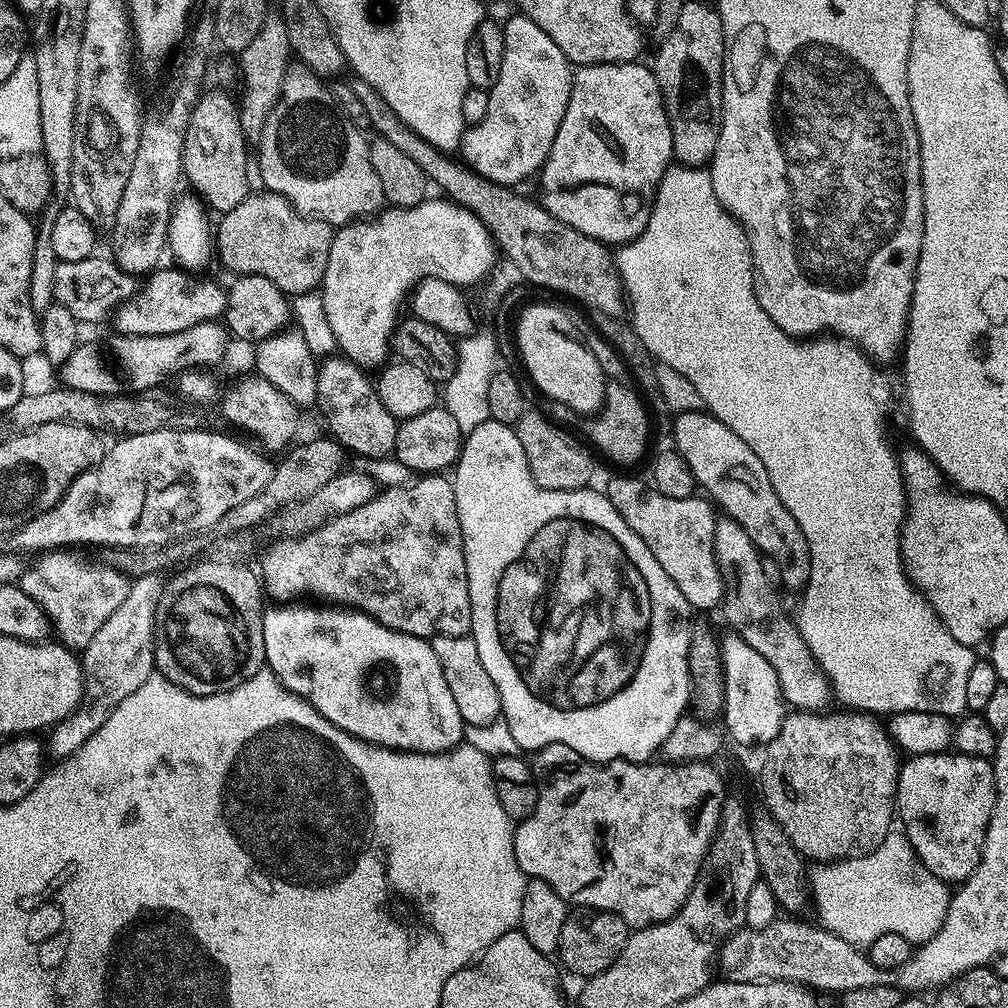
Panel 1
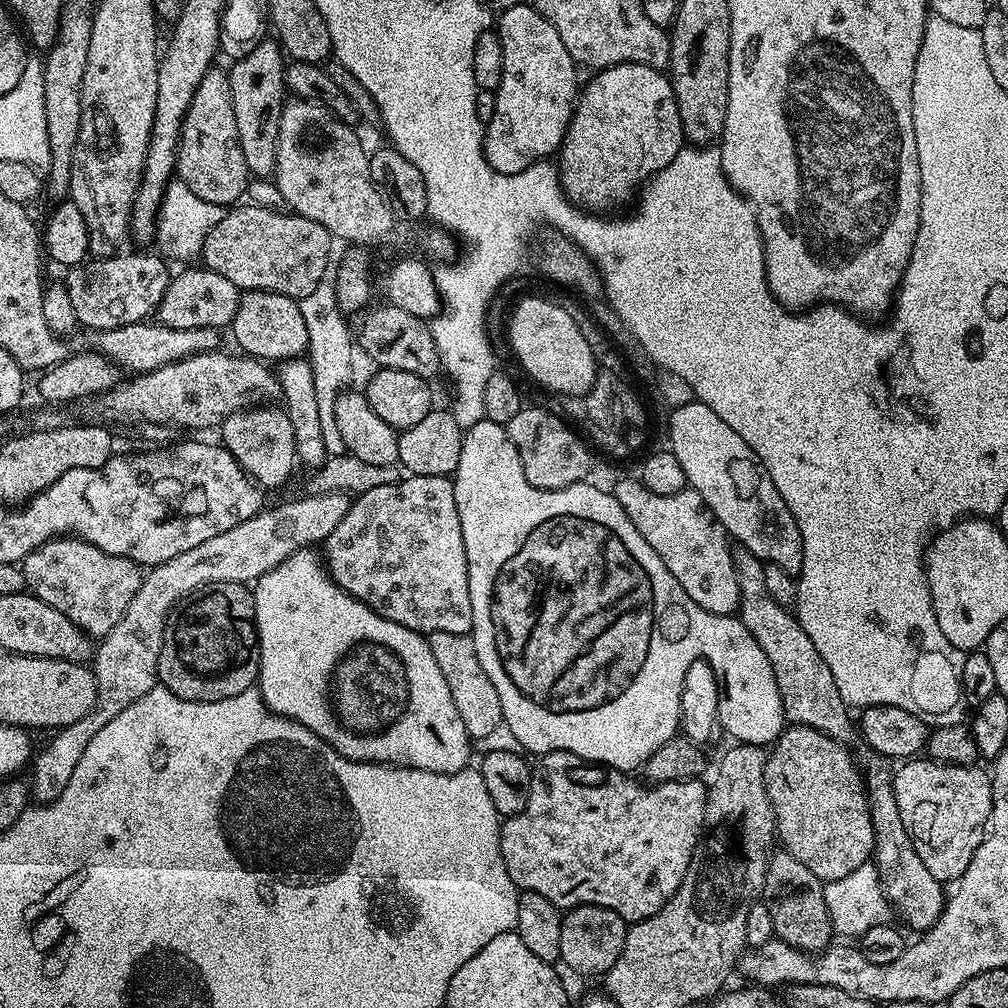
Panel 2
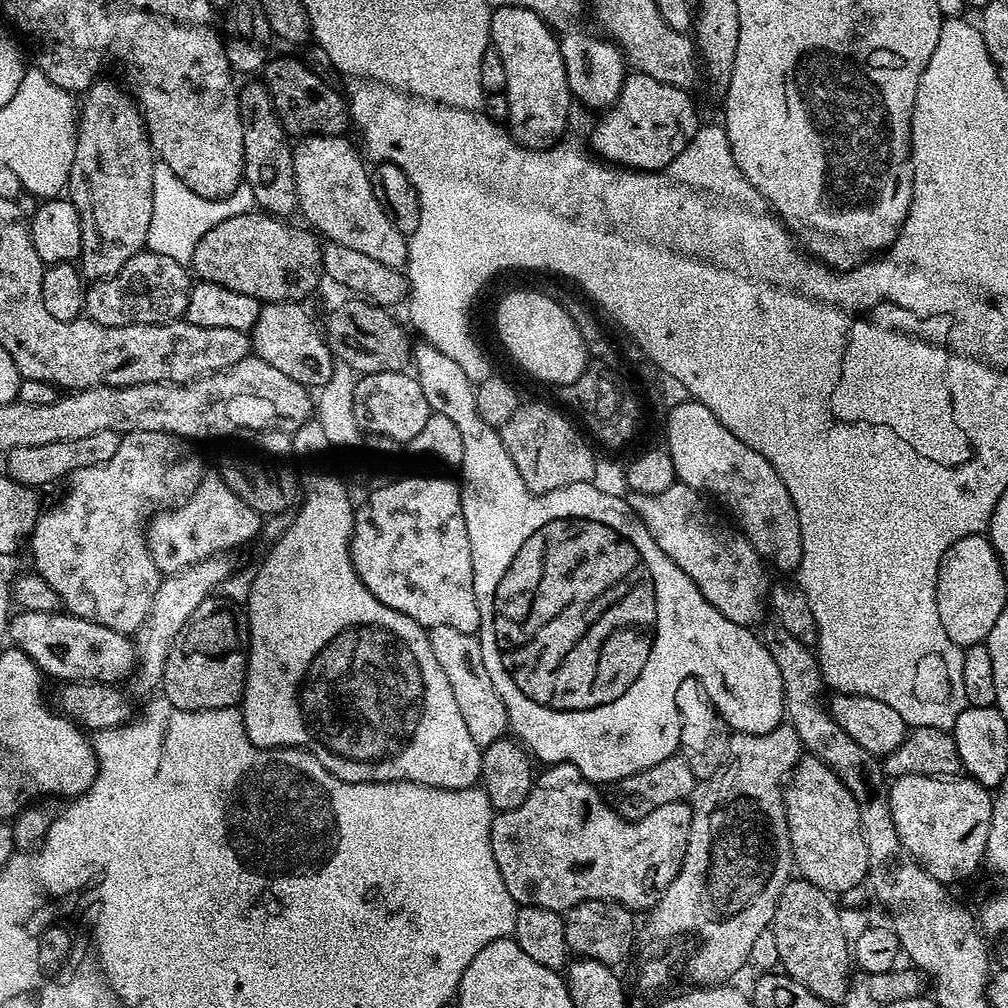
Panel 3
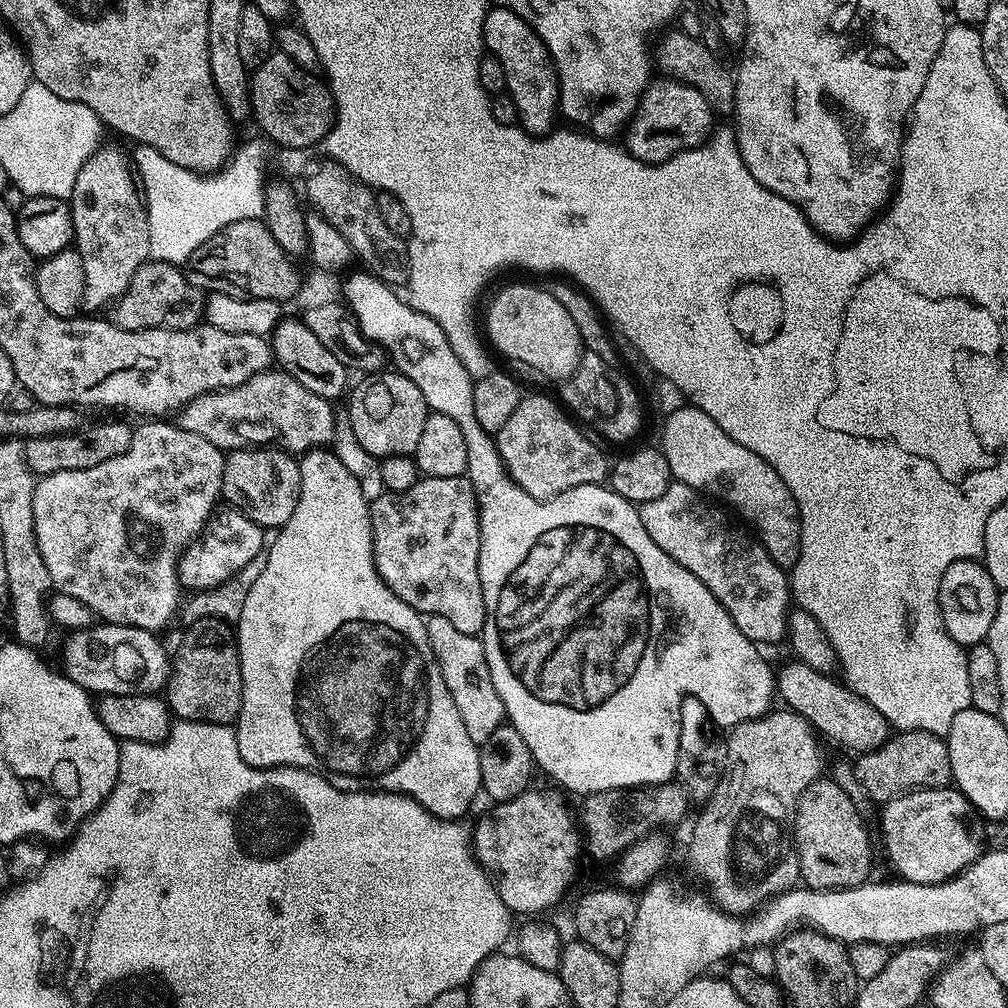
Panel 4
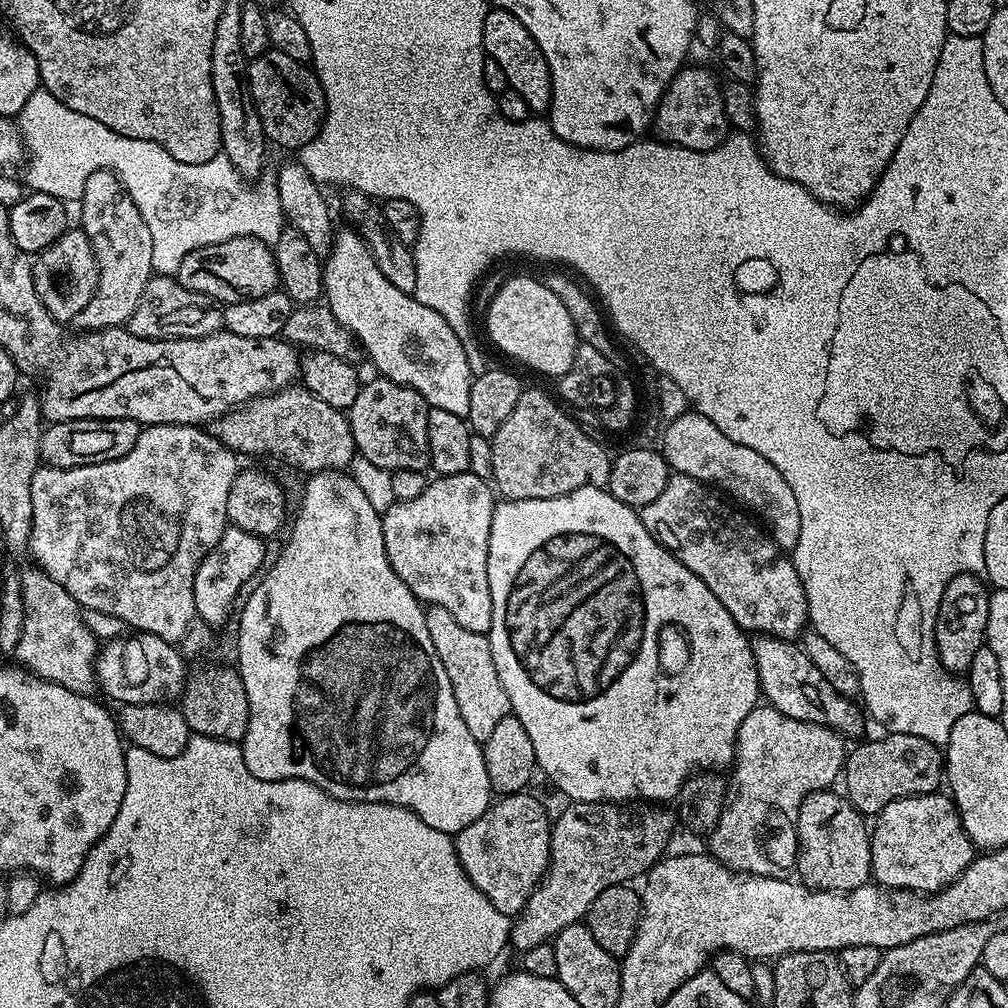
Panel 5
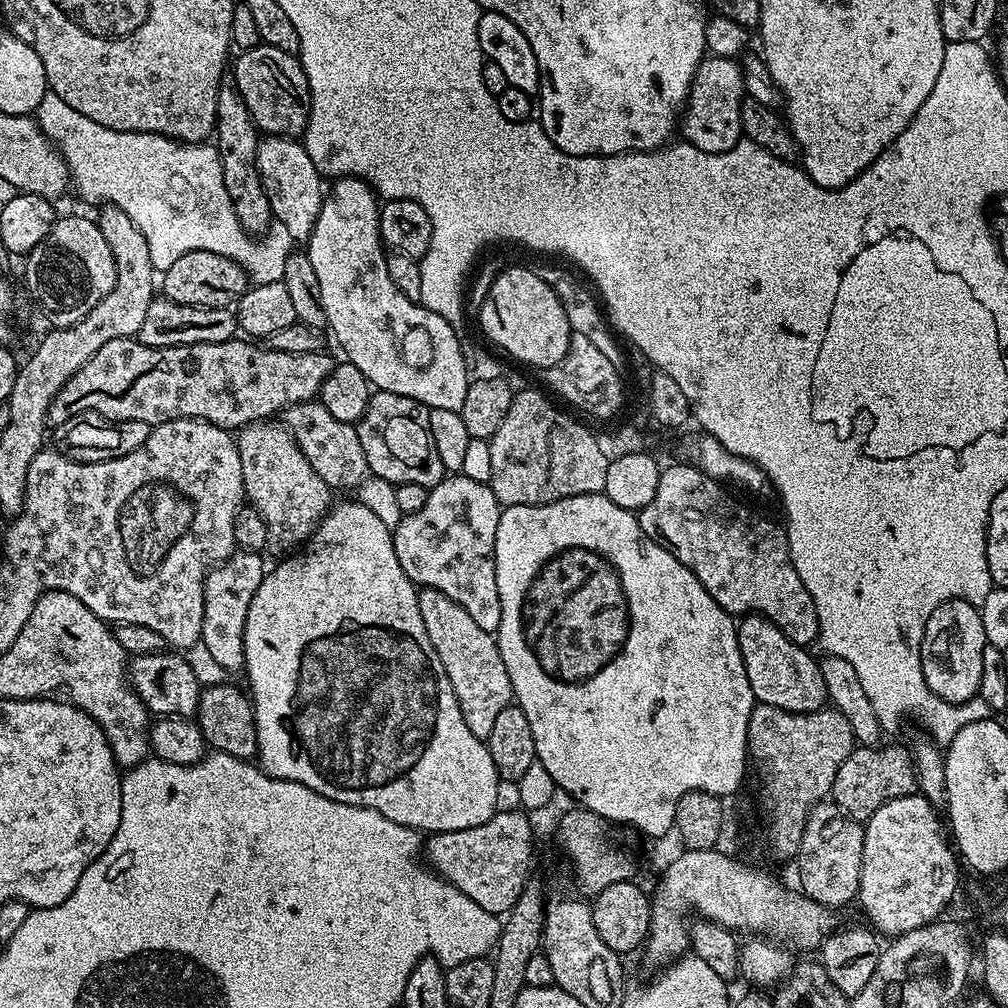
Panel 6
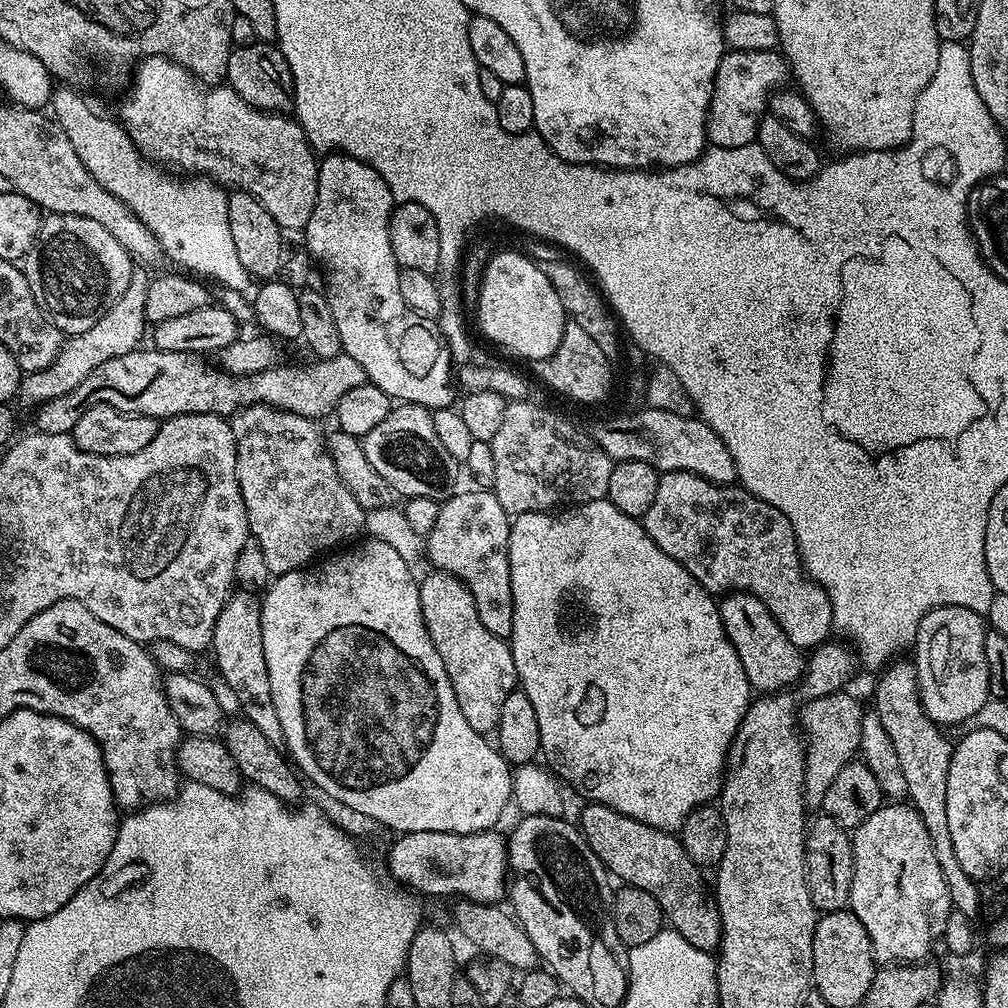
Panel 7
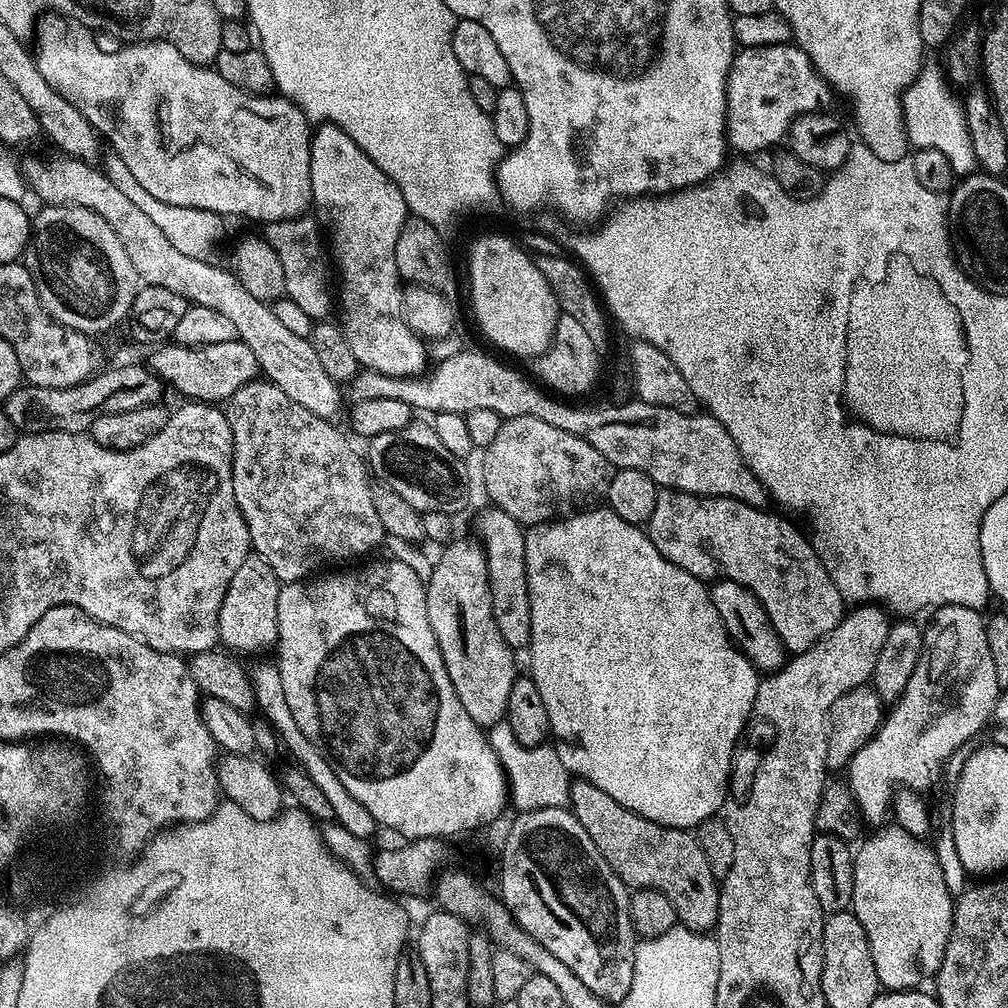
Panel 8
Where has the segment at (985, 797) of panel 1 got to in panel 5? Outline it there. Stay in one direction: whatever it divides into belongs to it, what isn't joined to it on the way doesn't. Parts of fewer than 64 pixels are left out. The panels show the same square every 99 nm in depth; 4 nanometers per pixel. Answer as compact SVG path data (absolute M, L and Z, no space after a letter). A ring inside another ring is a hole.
M941 794L908 796L891 801L881 809L875 817L876 822L871 829L872 837L872 876L877 885L885 889L902 888L906 892L923 892L931 894L941 891L953 884L974 859L972 839L960 821L960 813L956 805L947 795Z

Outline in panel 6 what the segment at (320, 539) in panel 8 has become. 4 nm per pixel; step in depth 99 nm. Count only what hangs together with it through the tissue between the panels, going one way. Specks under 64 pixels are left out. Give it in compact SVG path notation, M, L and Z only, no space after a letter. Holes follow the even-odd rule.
M257 422L247 425L239 429L238 443L244 494L247 501L263 514L268 524L269 541L303 545L330 507L328 484L322 482L314 466L306 462L306 454L302 454L298 442L283 423Z

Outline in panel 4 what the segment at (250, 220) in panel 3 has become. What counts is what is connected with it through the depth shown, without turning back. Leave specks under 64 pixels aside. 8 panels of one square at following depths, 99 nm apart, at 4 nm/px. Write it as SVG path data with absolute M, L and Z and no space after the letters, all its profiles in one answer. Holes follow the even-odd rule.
M263 219L239 220L227 224L221 232L202 242L202 246L194 250L190 268L208 280L217 280L220 283L217 285L227 286L240 294L292 302L297 299L302 281L302 272L296 269L295 262L275 241L274 234Z

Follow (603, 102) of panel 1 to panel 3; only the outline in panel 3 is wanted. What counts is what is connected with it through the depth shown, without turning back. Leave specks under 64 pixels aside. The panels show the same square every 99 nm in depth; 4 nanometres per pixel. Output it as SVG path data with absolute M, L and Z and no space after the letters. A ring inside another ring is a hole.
M633 71L625 75L624 85L620 96L611 108L603 113L604 116L596 124L592 132L590 148L601 161L613 166L623 166L638 172L650 172L658 168L665 168L694 138L694 134L702 127L702 119L696 113L696 104L688 97L689 93L682 88L675 88L672 84L658 82L658 78L650 78L646 74Z

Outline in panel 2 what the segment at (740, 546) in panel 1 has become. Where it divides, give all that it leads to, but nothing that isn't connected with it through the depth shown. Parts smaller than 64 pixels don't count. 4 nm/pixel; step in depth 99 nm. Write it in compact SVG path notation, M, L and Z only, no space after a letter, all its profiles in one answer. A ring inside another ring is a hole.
M740 550L735 553L736 573L738 574L738 586L740 587L740 607L738 618L750 630L754 642L762 646L762 654L770 658L770 666L774 670L774 678L778 682L778 690L782 698L782 710L784 711L785 721L789 725L801 724L810 726L830 738L834 738L845 748L855 750L854 756L858 761L858 767L864 778L864 790L868 793L868 809L870 818L874 826L874 842L876 850L874 853L874 863L880 875L880 885L884 888L884 895L888 897L889 905L916 931L916 934L923 934L938 922L944 912L946 903L945 885L926 870L922 858L918 858L918 850L914 850L914 842L910 842L910 834L906 834L906 825L902 822L902 814L898 814L898 798L894 798L894 764L889 757L881 752L875 752L873 748L861 746L862 737L857 725L848 717L850 705L844 701L842 694L838 694L838 686L834 682L834 674L830 674L830 666L826 666L826 661L822 659L822 654L818 654L814 642L810 642L810 634L802 630L802 626L796 620L795 615L785 605L774 602L770 598L770 590L766 590L765 575L763 574L764 564L754 554L747 550Z

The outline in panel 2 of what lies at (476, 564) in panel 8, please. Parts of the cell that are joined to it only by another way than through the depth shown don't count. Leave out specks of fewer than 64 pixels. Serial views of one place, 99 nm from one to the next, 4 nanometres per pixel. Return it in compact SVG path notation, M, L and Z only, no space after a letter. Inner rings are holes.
M429 632L426 639L434 662L438 662L438 670L442 670L442 678L446 678L446 686L450 686L450 698L454 698L454 707L462 717L462 726L466 726L469 737L482 737L503 724L498 690L494 690L494 682L490 682L486 670L482 670L482 662L478 662L478 650L474 650L471 635Z

